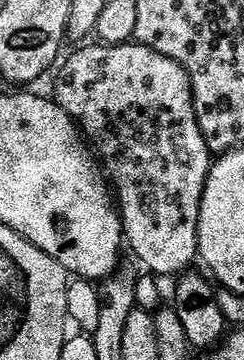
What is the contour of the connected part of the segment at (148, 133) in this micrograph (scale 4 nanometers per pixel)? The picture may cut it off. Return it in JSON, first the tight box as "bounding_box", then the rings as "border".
{"bounding_box":[53,43,213,277],"border":[[[88,43],[62,61],[53,99],[75,119],[101,165],[123,220],[126,247],[156,277],[178,277],[196,263],[199,255],[199,214],[213,153],[208,150],[197,122],[191,79],[177,62],[141,43]]]}

